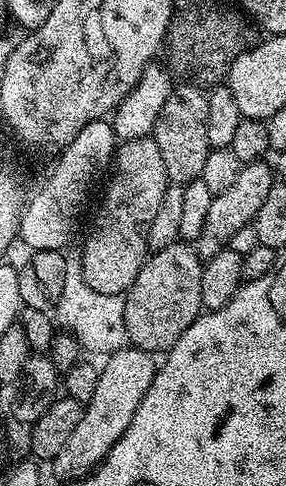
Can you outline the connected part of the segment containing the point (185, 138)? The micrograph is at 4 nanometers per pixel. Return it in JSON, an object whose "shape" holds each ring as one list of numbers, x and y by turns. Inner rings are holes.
{"shape":[[181,82,169,93,167,102,163,102,163,110,159,110,159,118,155,122,151,133,155,146,159,146,159,155,163,158,163,170,167,170,167,178,171,184,187,185,193,180,200,180,203,166,211,151,207,142,207,102,209,97,204,87,192,82]]}

